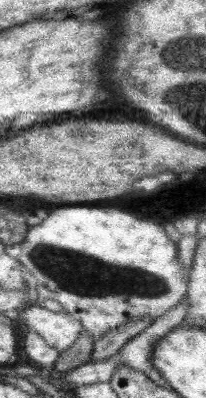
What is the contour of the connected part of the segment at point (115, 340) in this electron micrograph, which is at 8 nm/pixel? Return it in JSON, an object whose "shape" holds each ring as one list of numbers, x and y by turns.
{"shape":[[137,317,125,321,122,325,105,331,93,344,89,363,103,361,119,351,130,338,137,336,144,328,151,324,149,317]]}

